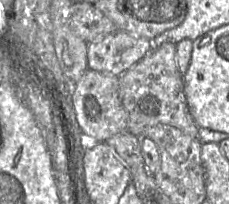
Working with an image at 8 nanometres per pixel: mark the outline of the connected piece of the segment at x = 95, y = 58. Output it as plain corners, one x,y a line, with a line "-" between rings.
117,30
100,40
88,43
88,68
120,76
152,47
153,42
149,39

